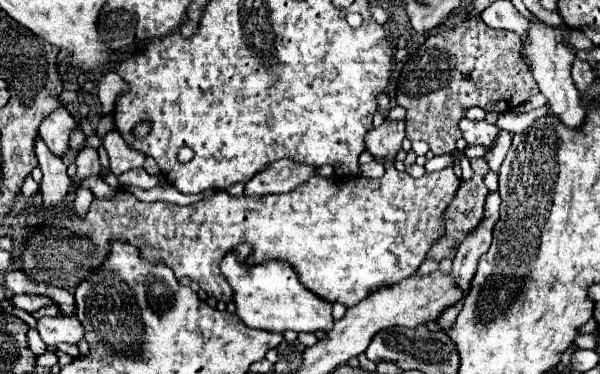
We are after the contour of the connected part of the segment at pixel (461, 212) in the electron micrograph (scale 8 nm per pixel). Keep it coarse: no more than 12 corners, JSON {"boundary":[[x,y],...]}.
{"boundary":[[471,159],[473,177],[461,181],[443,213],[445,235],[427,259],[453,259],[469,229],[485,217],[489,165]]}

